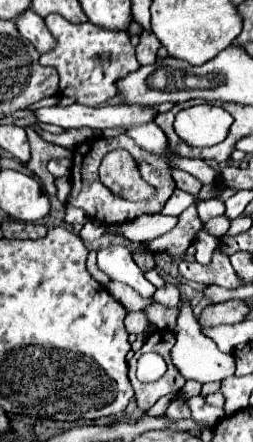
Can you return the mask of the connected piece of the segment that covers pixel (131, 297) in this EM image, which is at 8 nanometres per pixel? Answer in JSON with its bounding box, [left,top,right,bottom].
[106,281,152,311]

